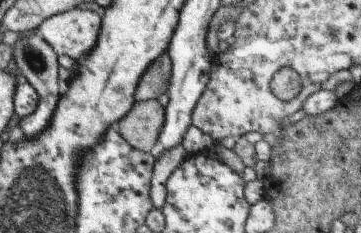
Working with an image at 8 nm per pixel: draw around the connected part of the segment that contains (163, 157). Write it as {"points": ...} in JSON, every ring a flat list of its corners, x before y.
{"points":[[179,144,176,148,157,152,156,164,152,175,152,200,154,207,163,209,167,199,166,183,173,172,188,158,185,147]]}

